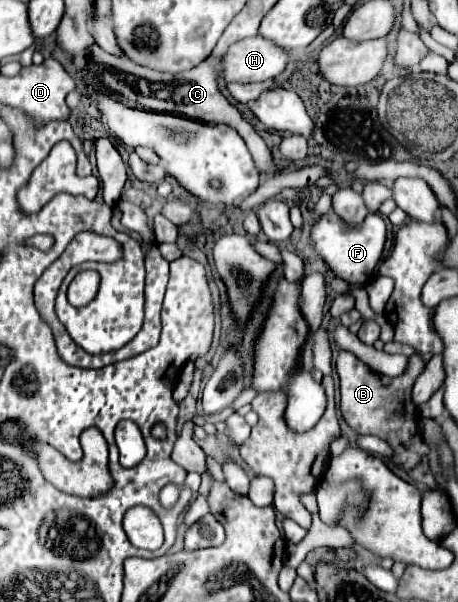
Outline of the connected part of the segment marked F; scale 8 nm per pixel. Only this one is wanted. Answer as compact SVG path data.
M330 213L314 223L310 239L312 239L312 249L328 261L334 275L338 275L340 279L352 285L364 285L366 281L372 279L374 267L382 257L382 249L386 241L386 223L378 213L370 213L370 219L364 219L358 227L346 227L342 219Z

